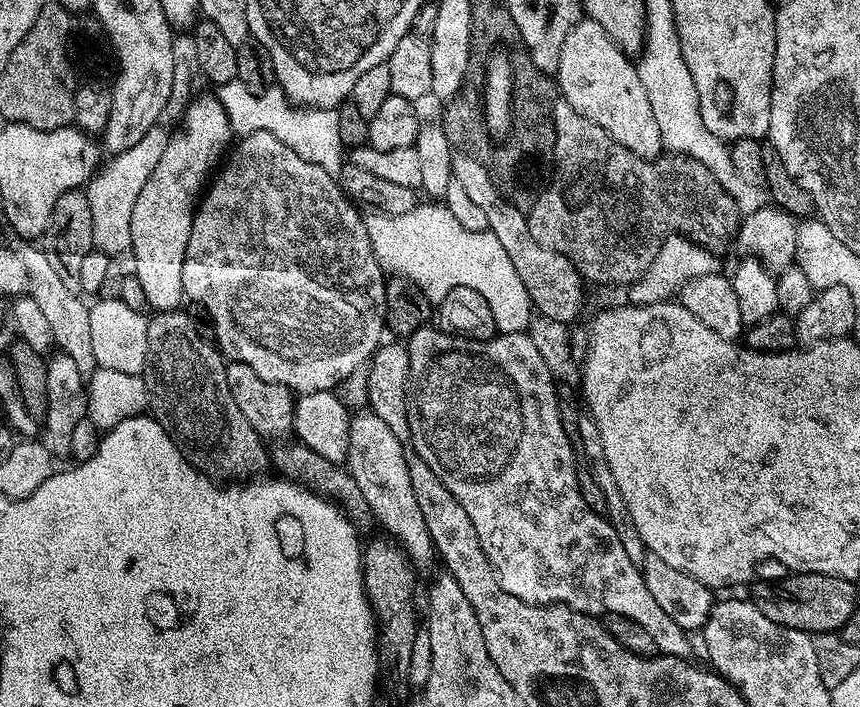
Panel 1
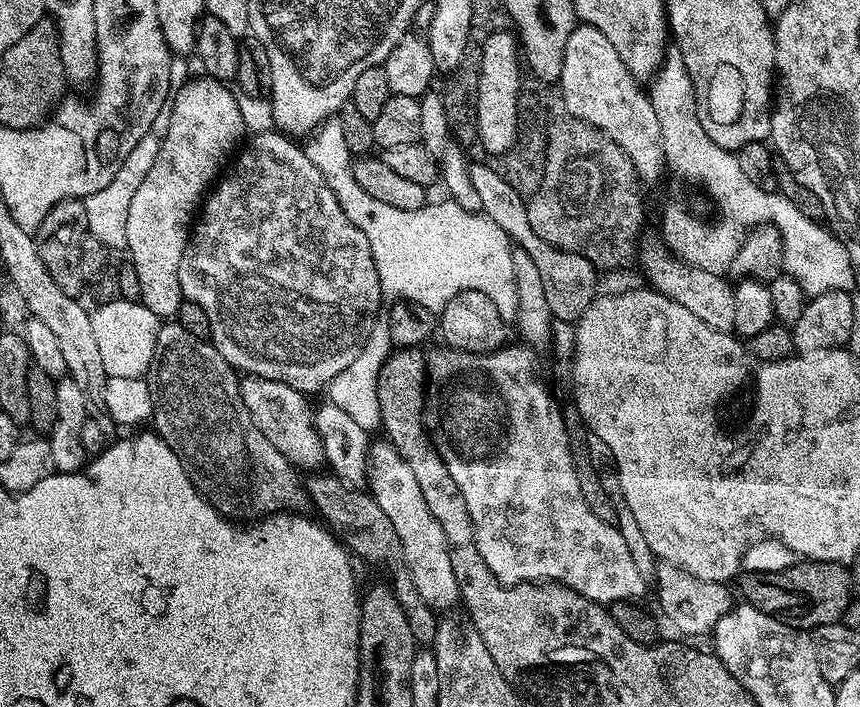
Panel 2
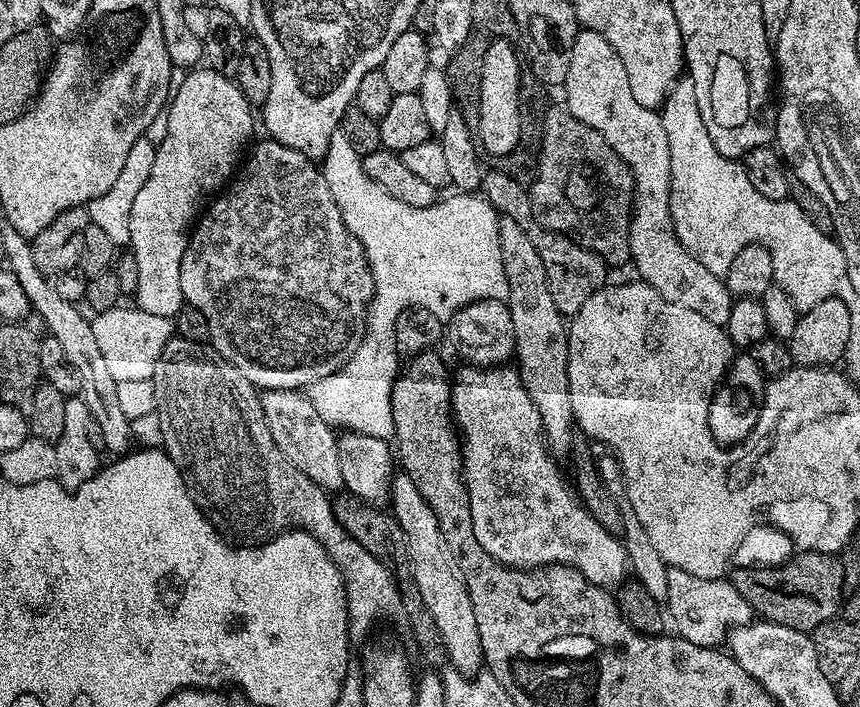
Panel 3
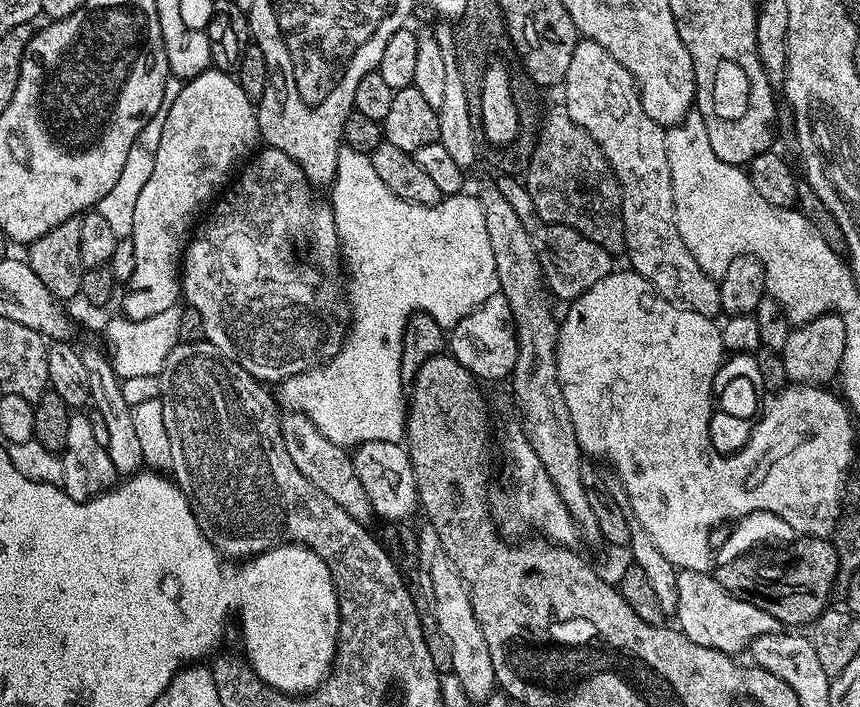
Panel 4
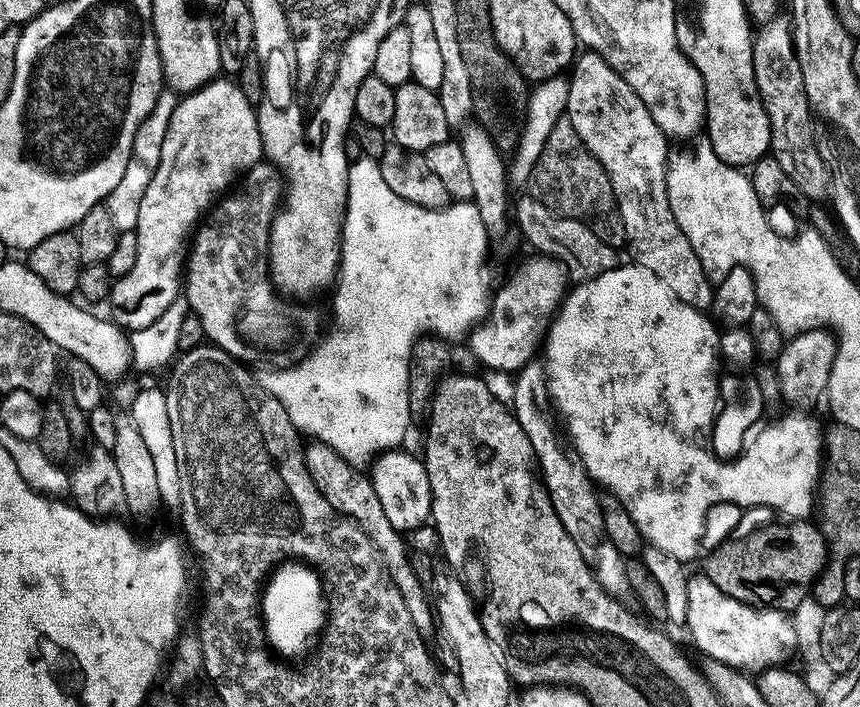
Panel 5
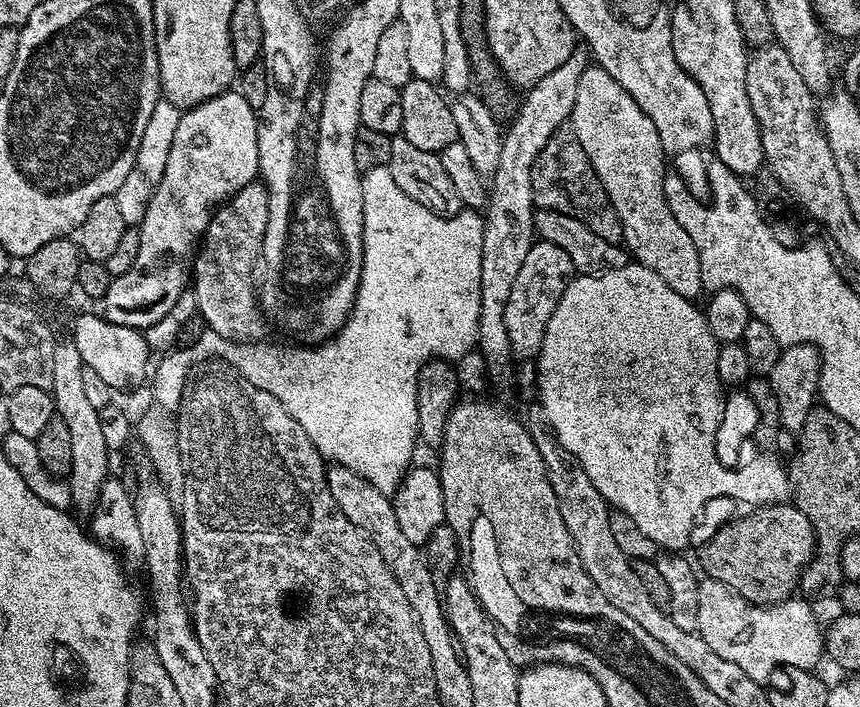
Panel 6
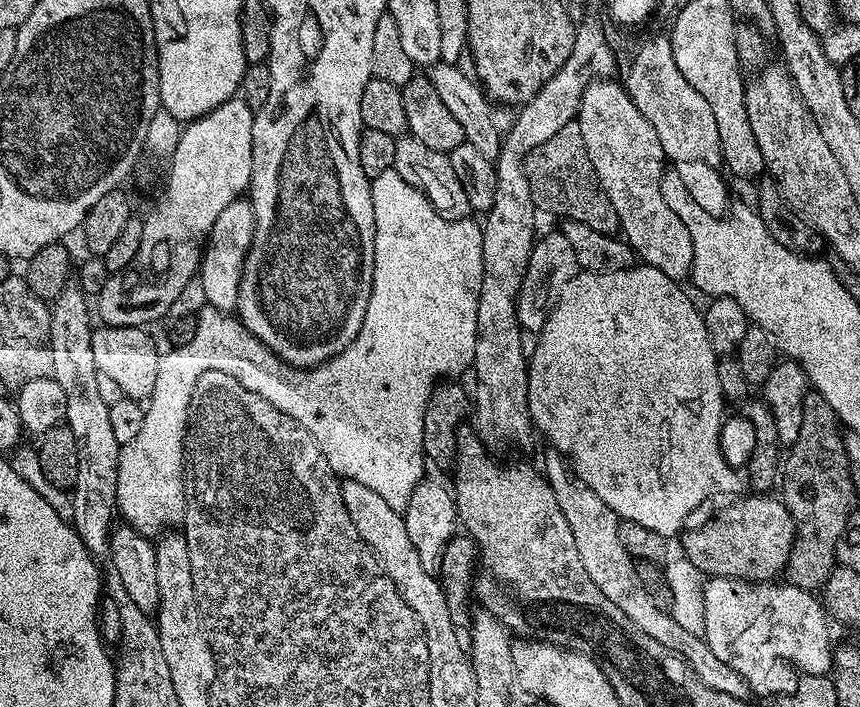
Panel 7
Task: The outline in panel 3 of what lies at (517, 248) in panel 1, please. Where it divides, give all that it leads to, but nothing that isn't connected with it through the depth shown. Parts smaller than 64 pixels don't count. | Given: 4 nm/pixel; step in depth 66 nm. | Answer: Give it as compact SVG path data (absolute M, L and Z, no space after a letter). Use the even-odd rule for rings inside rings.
M485 171L482 176L482 195L485 200L492 203L492 207L500 216L508 216L514 222L518 222L518 226L522 226L522 230L526 230L530 242L534 242L534 250L538 250L538 258L542 258L542 266L546 266L548 289L550 298L554 298L554 306L558 306L561 317L571 318L580 309L582 302L586 302L586 298L590 298L590 294L605 287L606 281L609 279L609 277L607 278L609 269L598 254L576 244L568 236L551 232L542 227L532 217L532 197L529 189L525 185L523 188L520 184L523 183L517 177L509 176L507 171Z

